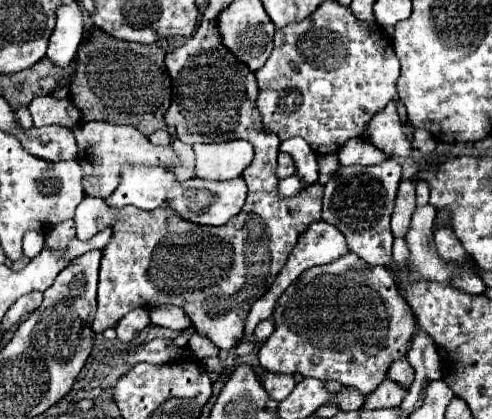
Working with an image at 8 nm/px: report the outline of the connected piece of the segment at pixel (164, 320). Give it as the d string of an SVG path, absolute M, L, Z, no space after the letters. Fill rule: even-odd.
M162 305L150 309L149 315L152 324L175 331L183 331L191 325L191 321L184 311L173 305Z

